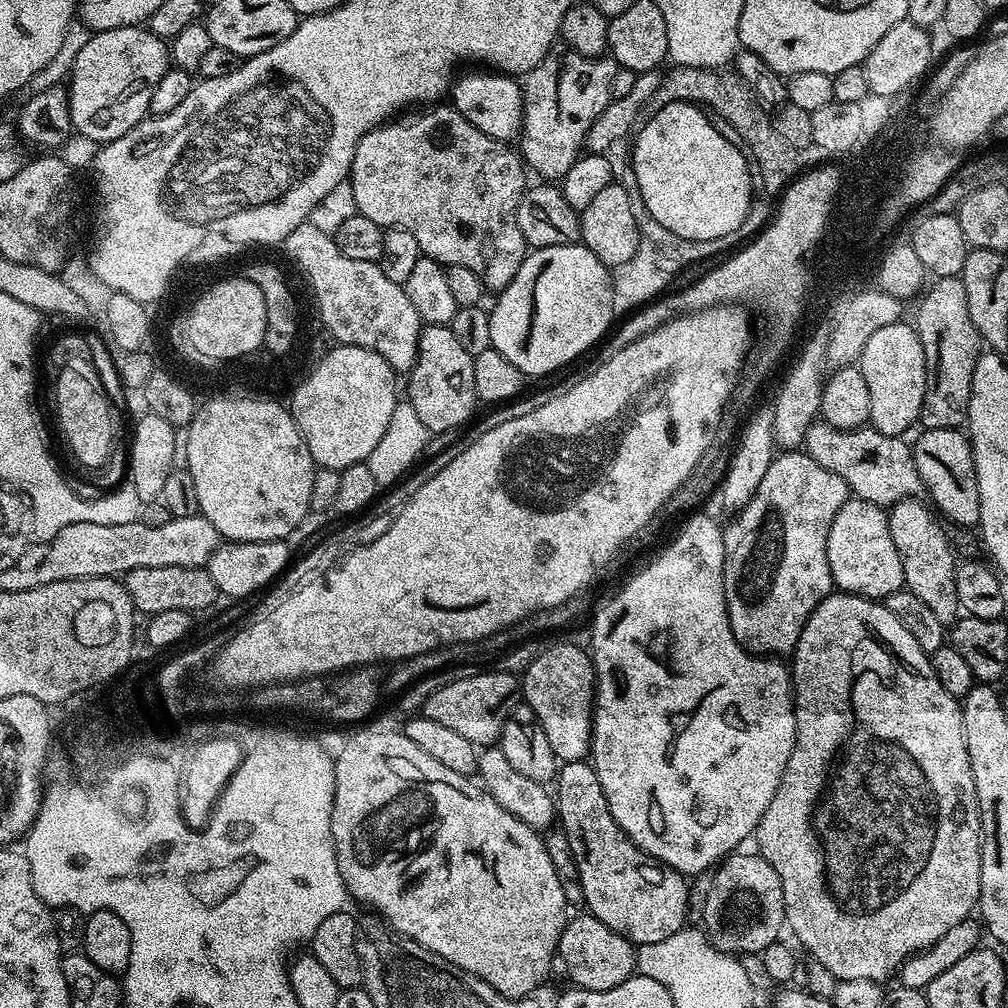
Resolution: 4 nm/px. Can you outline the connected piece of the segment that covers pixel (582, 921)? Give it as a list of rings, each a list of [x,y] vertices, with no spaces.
[[[591,914],[573,915],[560,936],[558,960],[564,963],[571,983],[586,990],[610,990],[626,982],[636,972],[636,948],[628,937],[610,930]]]

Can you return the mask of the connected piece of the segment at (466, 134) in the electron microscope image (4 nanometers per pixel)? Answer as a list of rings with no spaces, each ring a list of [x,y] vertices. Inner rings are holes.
[[[440,106],[429,107],[432,108],[429,112],[422,113],[417,120],[412,120],[409,124],[392,124],[393,122],[388,122],[383,126],[377,126],[358,142],[358,146],[354,150],[354,162],[350,173],[350,183],[354,190],[357,213],[370,218],[370,222],[378,222],[385,230],[401,228],[407,232],[412,232],[414,238],[418,238],[418,246],[423,255],[429,256],[431,260],[436,260],[439,264],[445,266],[464,266],[467,270],[472,270],[481,279],[485,289],[499,290],[505,288],[514,278],[514,274],[518,274],[518,266],[522,266],[526,255],[522,230],[518,230],[518,222],[516,221],[518,202],[526,191],[526,183],[524,184],[526,165],[513,149],[513,153],[508,149],[511,147],[505,141],[495,140],[486,134],[482,134],[482,130],[478,130],[478,126],[466,122],[466,118],[462,118],[462,114],[456,111],[455,108],[451,106],[445,106],[445,108],[436,107]]]

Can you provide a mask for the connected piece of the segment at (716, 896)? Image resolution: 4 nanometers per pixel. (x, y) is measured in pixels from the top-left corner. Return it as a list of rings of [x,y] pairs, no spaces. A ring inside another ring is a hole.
[[[758,854],[740,855],[727,857],[711,873],[702,925],[709,942],[717,950],[737,958],[767,953],[767,948],[779,938],[780,931],[786,928],[782,882],[774,866],[770,866],[770,862]]]

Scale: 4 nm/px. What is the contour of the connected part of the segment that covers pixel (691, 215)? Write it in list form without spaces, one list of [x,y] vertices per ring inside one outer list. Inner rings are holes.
[[[675,100],[647,117],[635,136],[636,145],[630,151],[638,188],[646,209],[666,230],[683,239],[716,239],[746,222],[754,199],[748,158],[708,120],[703,109]]]

